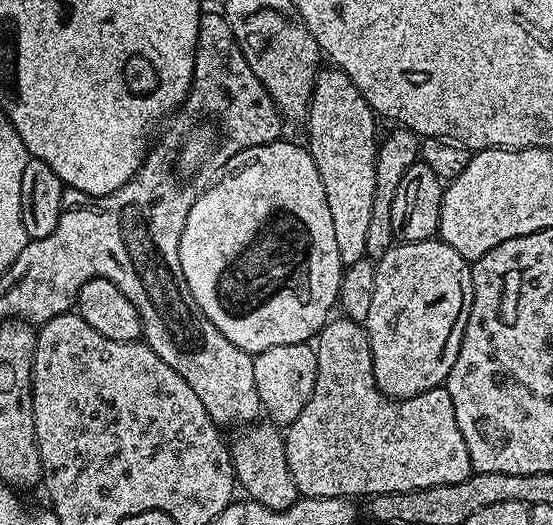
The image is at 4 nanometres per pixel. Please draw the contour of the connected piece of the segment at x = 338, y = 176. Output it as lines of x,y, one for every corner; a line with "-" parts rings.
326,67
319,72
310,96
310,112
304,118
305,140
324,183
324,199
328,199
328,211
332,211
336,251
340,251
343,266
366,256
368,223
372,219
372,199
376,195
376,159
380,140
379,134
374,134
374,121
374,110
343,69

